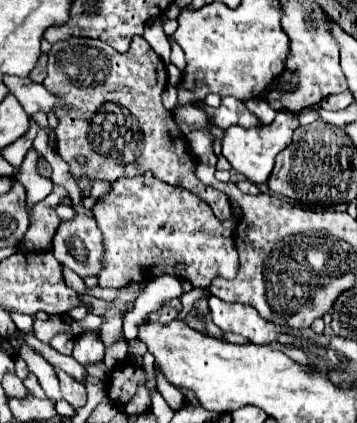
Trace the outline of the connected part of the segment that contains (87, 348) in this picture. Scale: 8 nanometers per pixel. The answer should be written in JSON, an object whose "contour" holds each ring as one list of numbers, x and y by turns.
{"contour":[[89,331,87,335,79,335,75,339,75,347,73,347,73,357,81,363,99,363,103,361,103,341,99,339,99,335,95,335,95,331]]}

